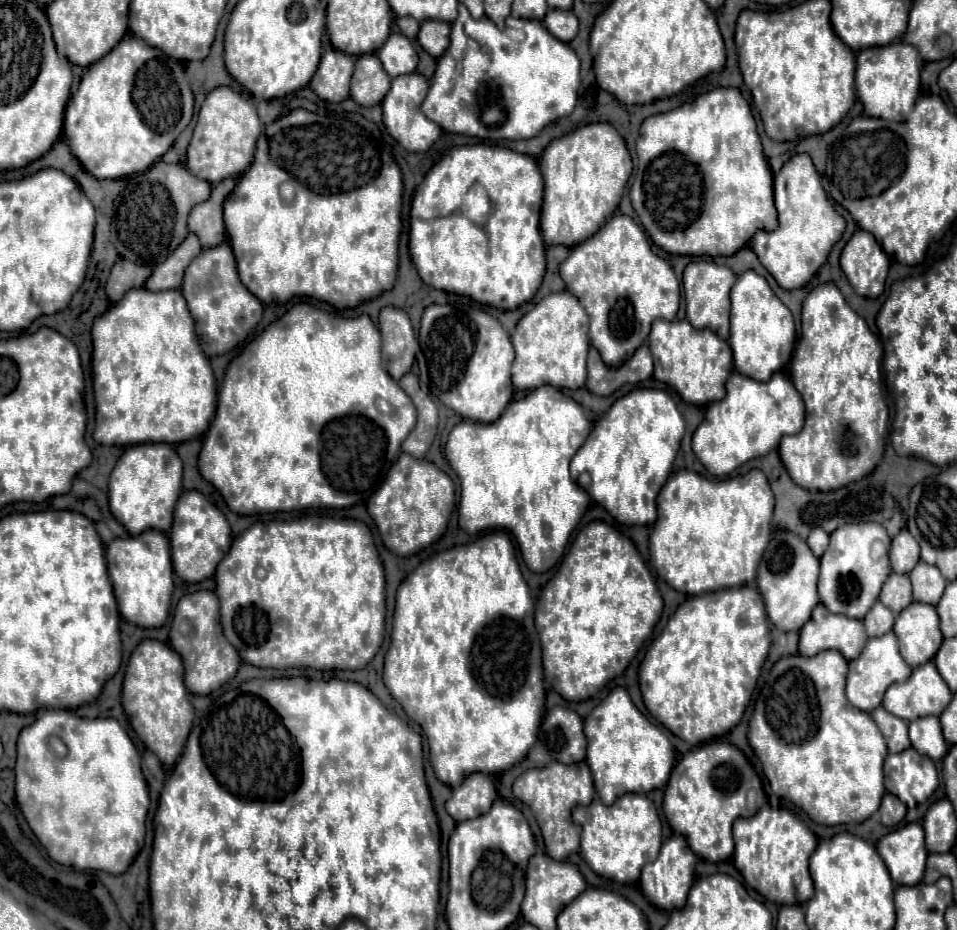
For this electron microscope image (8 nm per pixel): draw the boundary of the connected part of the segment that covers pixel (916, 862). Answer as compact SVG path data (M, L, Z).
M905 823L895 831L883 835L877 843L877 851L881 853L891 879L897 885L917 885L923 879L925 871L924 830L919 823Z

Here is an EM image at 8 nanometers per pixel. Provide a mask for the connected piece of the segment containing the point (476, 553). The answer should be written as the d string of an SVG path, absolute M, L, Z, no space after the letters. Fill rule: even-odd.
M493 531L483 535L481 539L451 547L447 551L437 553L435 557L423 561L425 567L415 569L411 575L403 579L403 583L397 589L395 595L395 615L393 615L393 631L391 631L391 647L385 655L385 669L383 669L383 683L393 695L397 703L405 709L407 717L421 725L423 733L429 741L429 761L439 781L445 785L459 785L465 777L471 773L501 773L515 763L519 763L525 757L529 749L537 739L537 729L541 725L543 717L543 705L545 705L545 687L543 687L543 665L541 665L541 647L539 647L539 635L533 625L533 599L529 593L529 587L519 571L519 563L515 557L515 547L511 537L505 531Z

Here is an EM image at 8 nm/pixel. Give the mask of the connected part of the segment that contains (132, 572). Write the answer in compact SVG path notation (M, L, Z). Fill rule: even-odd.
M149 529L135 537L115 537L107 545L107 569L121 617L139 627L161 627L169 615L173 593L173 567L167 533Z

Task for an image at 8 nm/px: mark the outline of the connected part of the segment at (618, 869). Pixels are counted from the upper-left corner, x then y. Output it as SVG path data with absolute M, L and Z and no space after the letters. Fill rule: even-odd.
M627 793L613 805L593 801L587 807L575 807L571 817L573 823L581 827L581 855L601 877L619 883L635 883L641 873L641 865L645 865L645 861L653 861L653 857L657 857L657 849L661 849L661 819L653 801L643 795Z

